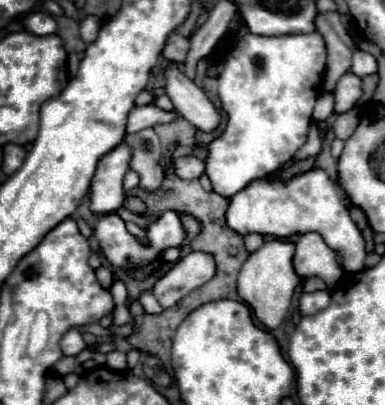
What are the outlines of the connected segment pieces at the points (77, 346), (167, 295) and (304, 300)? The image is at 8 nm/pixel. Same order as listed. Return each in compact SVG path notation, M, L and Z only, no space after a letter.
M72 327L72 329L62 337L60 349L62 349L64 355L78 355L80 351L86 349L86 343L82 341L82 335L78 333L78 329Z
M192 251L182 257L162 279L154 285L154 297L164 309L176 305L190 291L202 287L216 275L216 263L210 253Z
M304 293L300 297L300 311L302 311L302 315L306 315L306 313L318 313L318 309L324 309L328 305L328 299L318 299L314 295L316 293Z

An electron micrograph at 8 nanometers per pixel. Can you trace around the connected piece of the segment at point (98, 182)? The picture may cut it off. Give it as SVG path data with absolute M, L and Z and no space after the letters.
M126 143L102 157L90 187L90 211L94 215L106 215L118 211L124 205L122 179L128 169L130 153L126 153Z

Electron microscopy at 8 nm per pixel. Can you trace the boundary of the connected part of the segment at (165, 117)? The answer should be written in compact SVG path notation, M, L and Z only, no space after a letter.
M158 105L134 107L128 115L128 133L136 133L138 129L154 127L158 123L172 123L176 119L178 119L176 111L166 111L166 109L160 109Z

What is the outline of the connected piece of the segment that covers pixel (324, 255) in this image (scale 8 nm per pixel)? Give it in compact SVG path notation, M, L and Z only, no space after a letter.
M316 231L300 235L296 241L294 253L294 267L302 279L320 277L332 289L336 281L342 277L342 267L336 263L336 253L324 243L322 235Z

